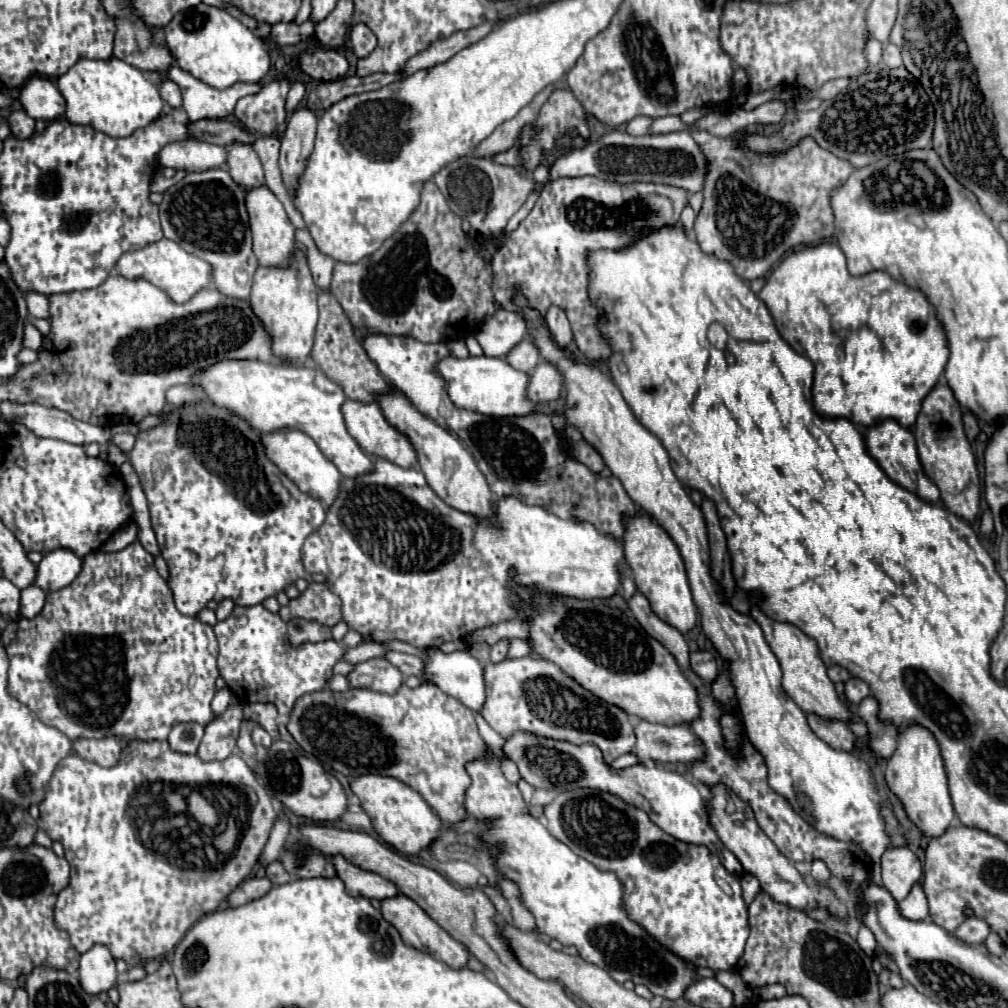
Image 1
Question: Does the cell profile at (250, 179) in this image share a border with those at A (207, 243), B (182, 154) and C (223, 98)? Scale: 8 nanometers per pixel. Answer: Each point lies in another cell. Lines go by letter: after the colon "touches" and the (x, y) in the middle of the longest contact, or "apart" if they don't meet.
A: touches (233, 179)
B: touches (226, 156)
C: apart

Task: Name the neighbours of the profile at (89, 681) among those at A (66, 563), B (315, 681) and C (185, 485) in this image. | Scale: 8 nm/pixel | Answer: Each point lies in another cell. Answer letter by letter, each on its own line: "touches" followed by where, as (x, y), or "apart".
A: touches (71, 581)
B: touches (218, 649)
C: touches (175, 603)

